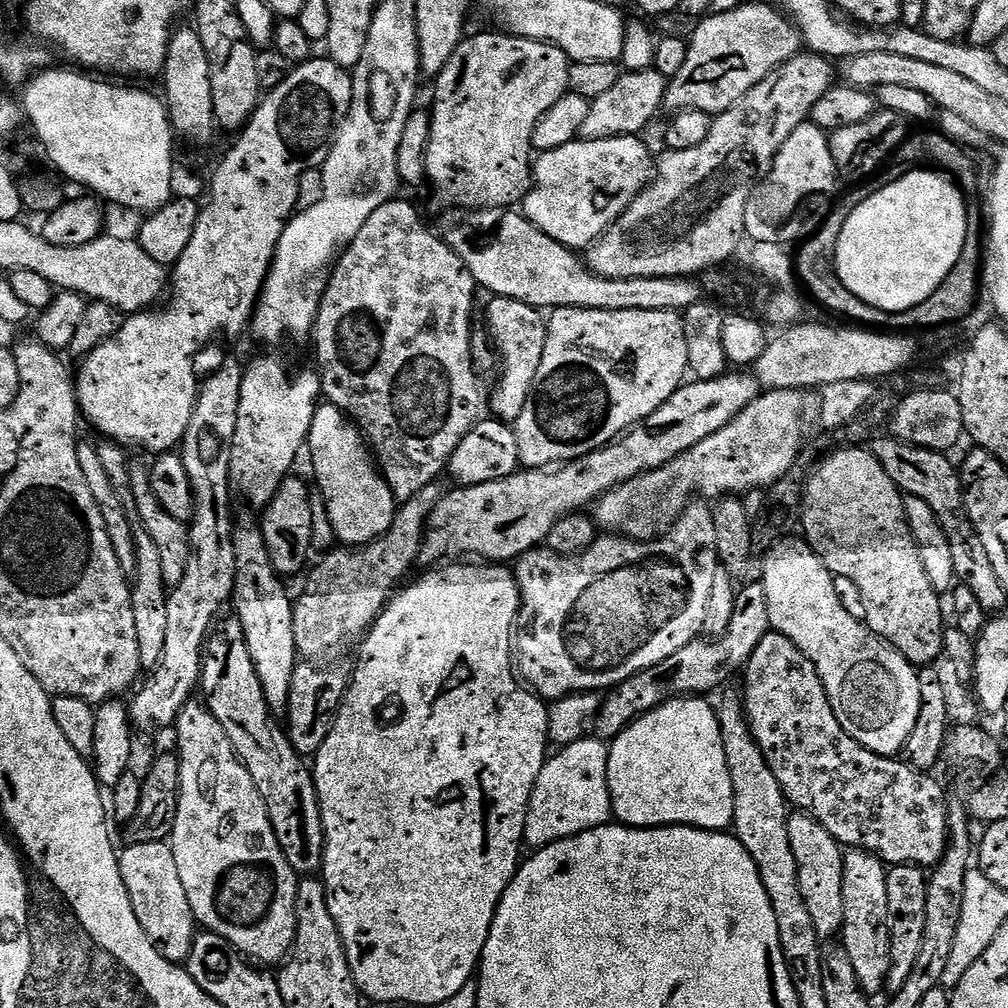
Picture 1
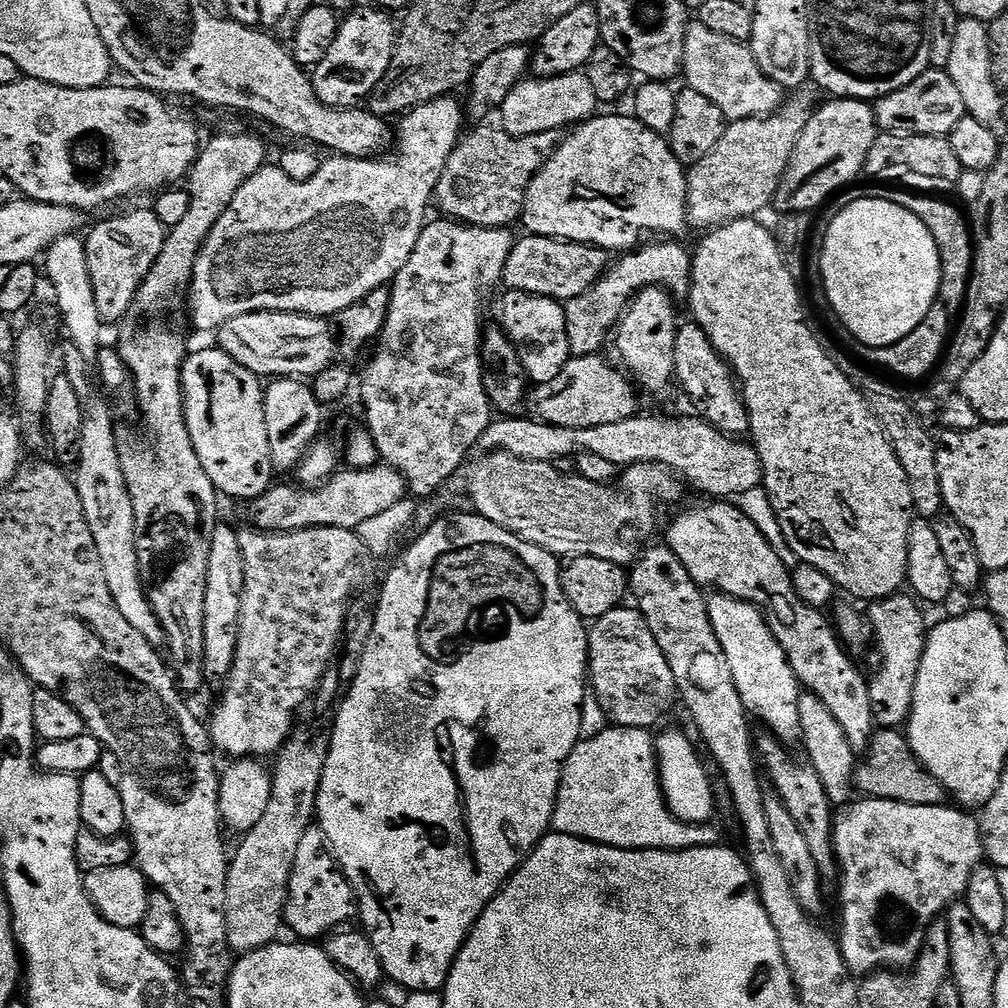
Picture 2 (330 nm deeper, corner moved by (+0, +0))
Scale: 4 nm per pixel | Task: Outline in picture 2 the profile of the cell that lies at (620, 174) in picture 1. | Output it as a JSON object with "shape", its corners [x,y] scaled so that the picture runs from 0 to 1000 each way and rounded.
{"shape":[[[627,113],[583,117],[564,131],[567,132],[557,138],[555,147],[520,193],[518,222],[527,233],[567,238],[571,242],[602,246],[607,252],[622,252],[636,245],[642,230],[660,230],[660,235],[675,236],[685,226],[683,171],[656,132],[645,129]]]}

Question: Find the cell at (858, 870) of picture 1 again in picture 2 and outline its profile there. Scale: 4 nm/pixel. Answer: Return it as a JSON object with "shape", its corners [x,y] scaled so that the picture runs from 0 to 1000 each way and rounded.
{"shape":[[[795,689],[792,696],[792,708],[794,709],[796,739],[798,738],[799,744],[802,745],[801,757],[806,759],[812,772],[815,772],[815,780],[826,799],[840,799],[846,793],[851,747],[843,740],[839,728],[835,725],[835,720],[831,720],[831,712],[827,712],[827,708],[819,704],[819,696],[815,696],[811,690]]]}

